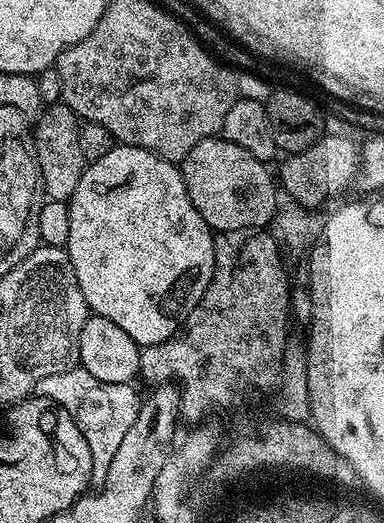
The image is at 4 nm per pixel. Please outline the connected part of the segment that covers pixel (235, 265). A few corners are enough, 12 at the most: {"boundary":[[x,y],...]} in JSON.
{"boundary":[[263,230],[215,236],[179,331],[139,353],[202,421],[280,383],[291,288]]}

